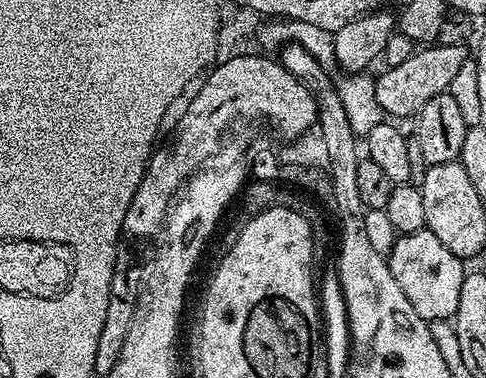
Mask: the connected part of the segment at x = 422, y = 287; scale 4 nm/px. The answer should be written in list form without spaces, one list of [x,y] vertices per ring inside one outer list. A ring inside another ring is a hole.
[[[427,229],[409,235],[400,235],[392,250],[386,255],[390,273],[398,281],[406,301],[414,305],[414,313],[429,321],[448,321],[458,309],[458,297],[462,297],[462,281],[466,274],[465,260],[459,259],[434,233]]]

